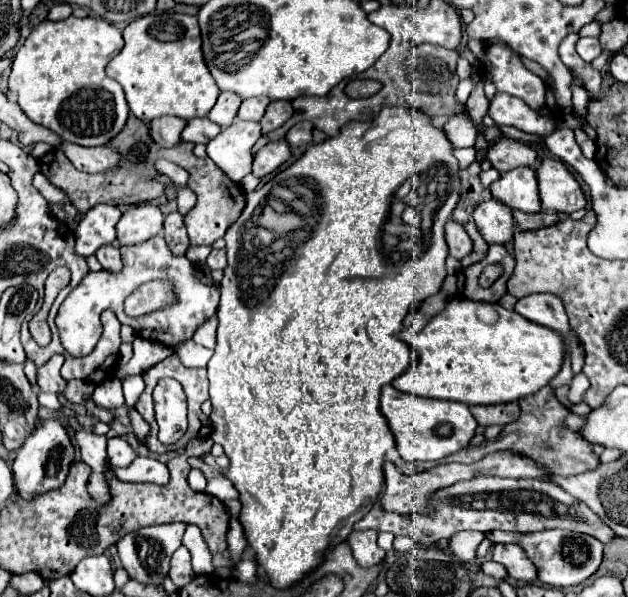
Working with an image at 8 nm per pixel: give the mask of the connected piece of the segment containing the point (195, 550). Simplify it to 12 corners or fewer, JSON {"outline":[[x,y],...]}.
{"outline":[[187,525],[184,546],[194,572],[214,572],[212,552],[196,525]]}

